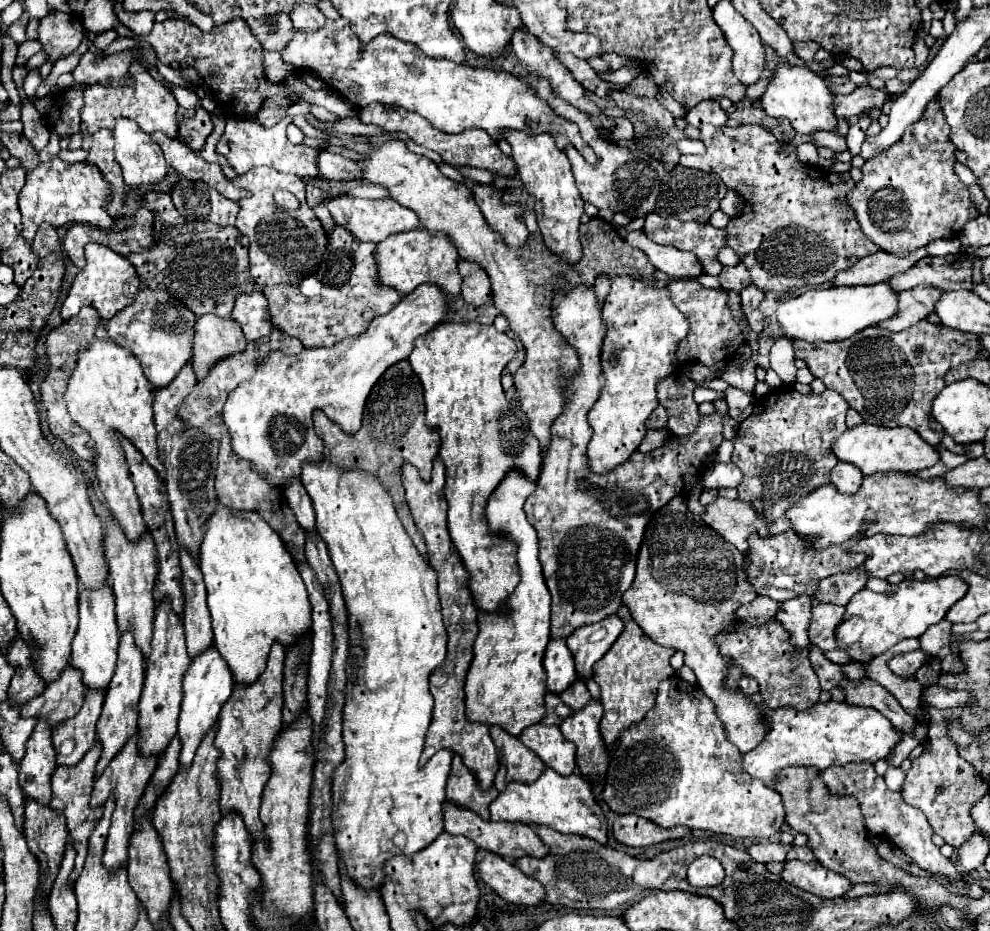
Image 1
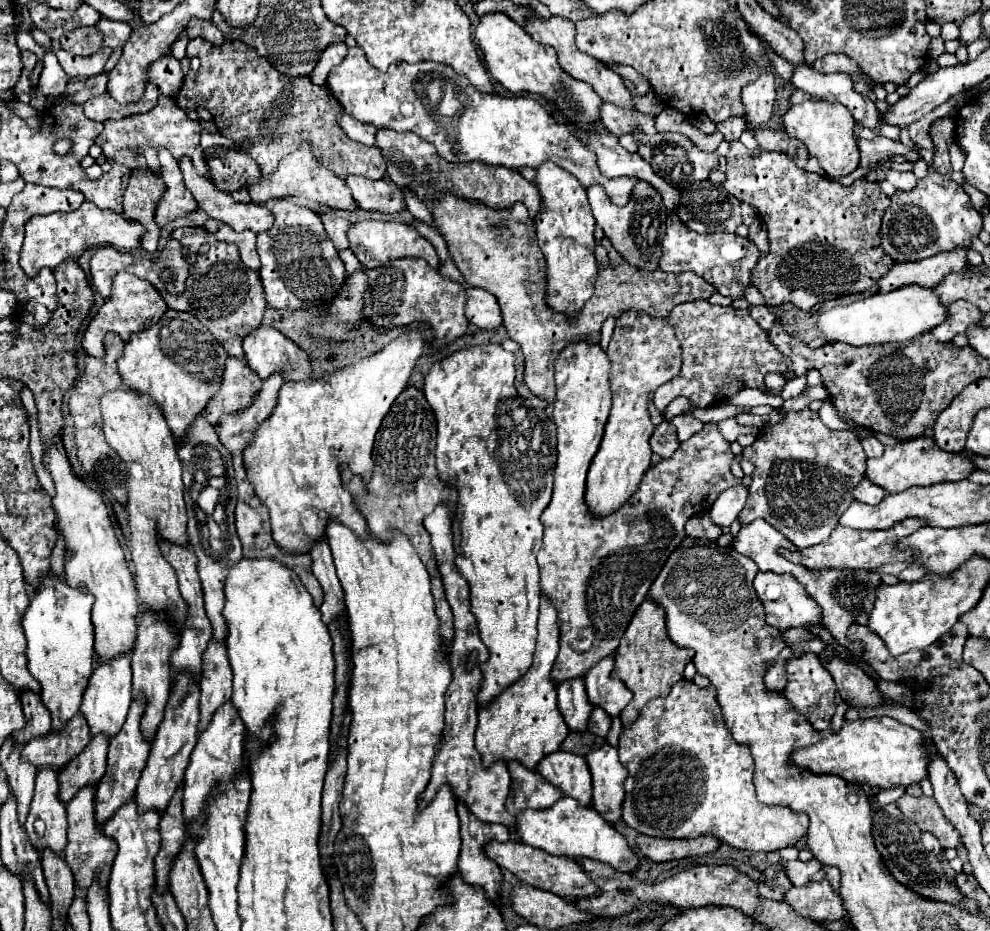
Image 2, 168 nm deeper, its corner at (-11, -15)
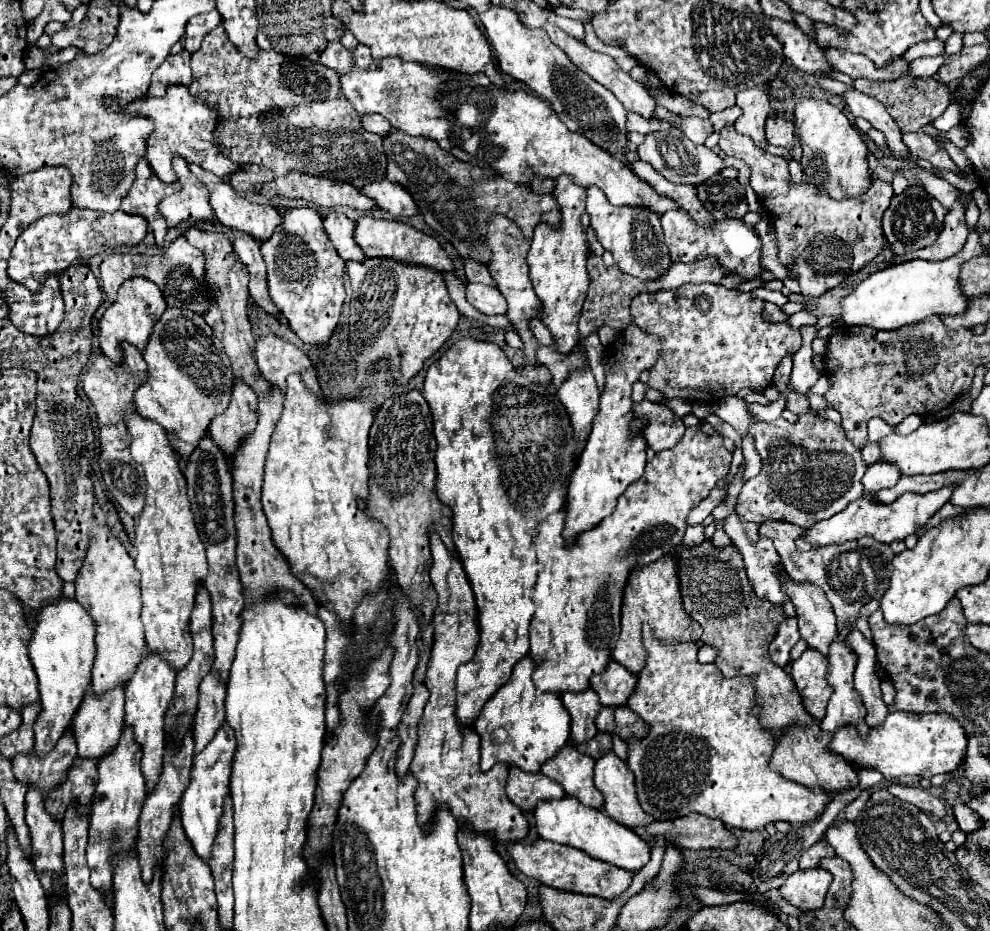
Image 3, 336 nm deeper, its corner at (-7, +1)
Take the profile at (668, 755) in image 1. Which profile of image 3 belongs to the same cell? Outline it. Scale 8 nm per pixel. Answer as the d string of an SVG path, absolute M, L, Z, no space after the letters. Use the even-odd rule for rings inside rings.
M643 624L643 646L647 650L647 660L645 660L645 668L639 672L639 682L637 682L637 692L629 698L627 708L631 708L633 712L637 712L649 726L649 734L643 740L629 740L629 760L627 766L631 768L631 772L635 774L635 782L637 782L637 794L639 794L639 802L643 806L643 810L647 814L651 814L655 820L675 820L681 816L687 816L691 812L703 814L707 818L719 818L727 828L743 828L743 830L759 830L765 828L769 822L811 822L815 818L819 818L823 814L823 810L827 808L827 804L831 802L831 798L827 796L827 792L823 792L823 788L803 788L801 784L795 782L787 782L785 776L779 776L779 772L769 768L769 758L771 752L775 750L775 744L779 740L779 732L771 732L767 728L761 726L759 718L753 714L753 708L757 706L757 692L753 688L753 678L725 678L719 668L715 664L699 664L697 660L697 650L699 646L695 642L663 642L657 636L651 634L651 628L647 624Z

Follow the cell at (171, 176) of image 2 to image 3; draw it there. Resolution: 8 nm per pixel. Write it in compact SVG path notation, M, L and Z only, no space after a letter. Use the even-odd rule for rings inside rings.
M173 158L173 168L179 176L179 182L183 184L181 192L167 196L161 204L159 210L165 216L169 228L179 226L181 222L203 222L213 218L213 210L209 204L209 192L203 182L195 178L195 174L189 170L189 164L183 158Z

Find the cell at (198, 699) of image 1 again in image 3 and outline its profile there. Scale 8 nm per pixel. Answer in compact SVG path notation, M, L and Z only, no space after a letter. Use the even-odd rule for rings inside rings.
M225 722L215 738L207 744L207 748L195 756L193 770L191 770L191 784L187 786L183 800L181 800L181 822L185 836L191 840L195 852L199 858L207 860L211 854L211 848L215 844L219 818L223 814L223 800L229 792L229 778L231 778L231 764L233 764L233 752L235 752L235 734Z

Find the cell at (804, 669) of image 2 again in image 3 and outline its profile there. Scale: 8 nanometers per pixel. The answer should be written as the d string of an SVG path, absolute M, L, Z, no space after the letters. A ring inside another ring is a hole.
M807 648L799 660L791 662L791 678L795 688L803 700L805 710L821 722L825 716L827 702L831 698L833 688L825 680L827 674L827 660L821 652Z

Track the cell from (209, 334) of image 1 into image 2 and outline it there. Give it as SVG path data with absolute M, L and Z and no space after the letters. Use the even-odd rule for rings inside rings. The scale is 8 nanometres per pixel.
M229 356L223 370L223 380L219 392L211 398L211 404L207 404L205 414L207 420L217 426L219 418L227 412L237 412L251 404L253 394L259 392L261 378L255 370L251 370L243 360Z

